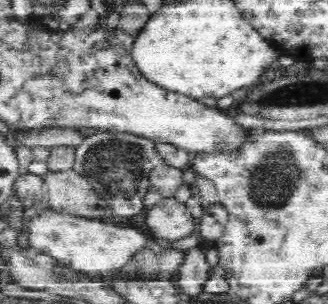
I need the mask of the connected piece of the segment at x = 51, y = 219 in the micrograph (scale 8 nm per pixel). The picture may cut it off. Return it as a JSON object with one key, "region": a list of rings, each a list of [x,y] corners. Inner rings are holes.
{"region":[[[44,210],[28,222],[30,248],[48,254],[59,265],[84,272],[93,277],[107,277],[111,270],[126,265],[144,246],[149,244],[144,234],[134,228],[92,220],[63,211]]]}

